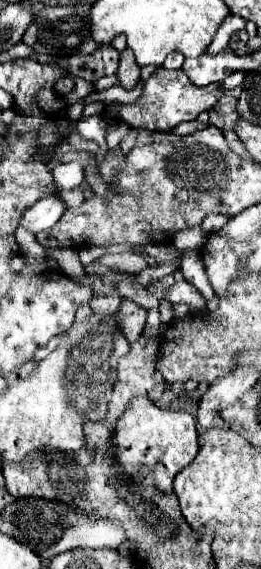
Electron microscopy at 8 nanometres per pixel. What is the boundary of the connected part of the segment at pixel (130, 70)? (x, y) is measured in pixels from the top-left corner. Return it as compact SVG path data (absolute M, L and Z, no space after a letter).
M125 48L121 52L121 62L119 62L119 68L117 68L117 76L119 76L119 84L127 90L131 90L137 80L139 80L139 72L141 68L137 66L135 62L135 56L129 52L129 48Z

